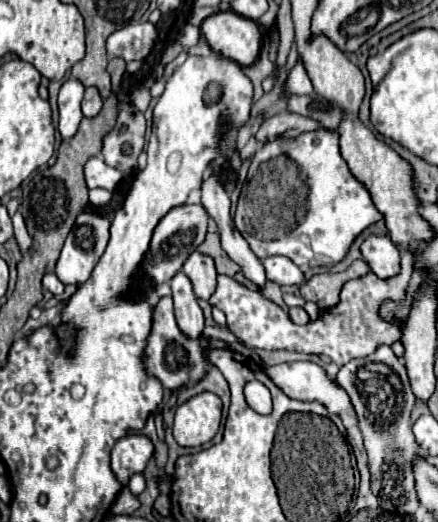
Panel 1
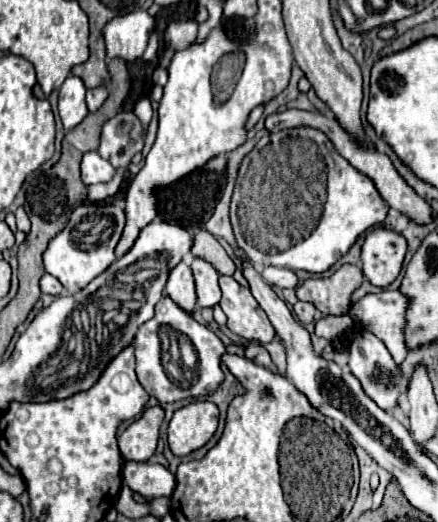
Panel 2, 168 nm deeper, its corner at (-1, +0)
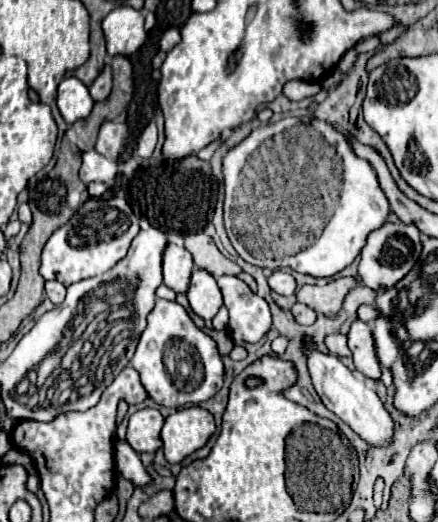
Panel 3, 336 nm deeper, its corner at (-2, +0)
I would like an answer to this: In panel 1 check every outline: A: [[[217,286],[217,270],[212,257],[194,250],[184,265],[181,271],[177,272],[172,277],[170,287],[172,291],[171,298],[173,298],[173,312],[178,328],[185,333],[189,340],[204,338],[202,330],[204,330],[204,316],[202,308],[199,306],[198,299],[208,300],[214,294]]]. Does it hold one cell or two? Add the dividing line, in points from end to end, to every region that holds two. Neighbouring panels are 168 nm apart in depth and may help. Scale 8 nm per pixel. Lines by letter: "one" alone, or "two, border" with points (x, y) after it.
A: two, border (180, 271), (189, 279), (197, 299)

